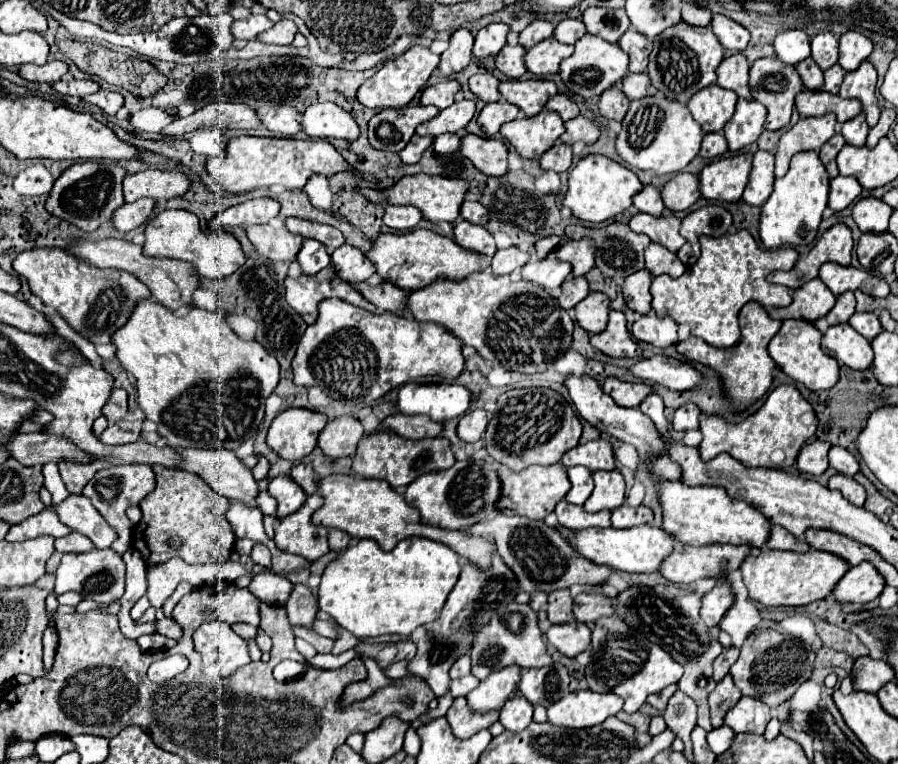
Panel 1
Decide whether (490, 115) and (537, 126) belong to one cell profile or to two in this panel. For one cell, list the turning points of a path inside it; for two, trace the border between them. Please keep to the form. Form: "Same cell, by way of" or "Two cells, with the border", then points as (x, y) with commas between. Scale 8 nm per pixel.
Two cells, with the border (499, 132), (503, 124), (511, 122), (511, 120), (514, 120), (515, 118), (518, 118), (520, 117), (520, 115), (523, 114)

